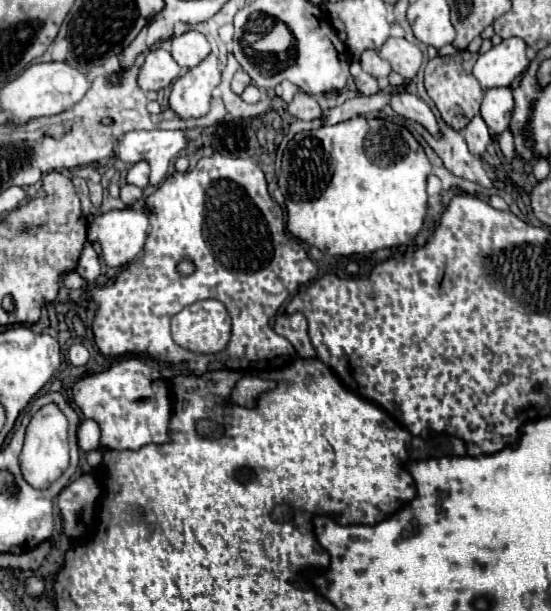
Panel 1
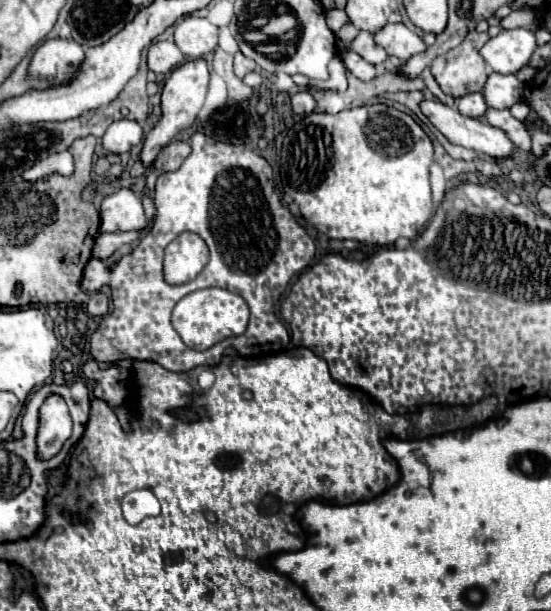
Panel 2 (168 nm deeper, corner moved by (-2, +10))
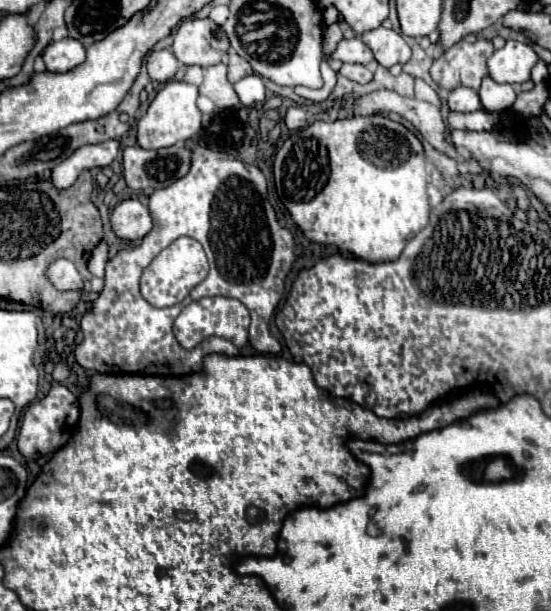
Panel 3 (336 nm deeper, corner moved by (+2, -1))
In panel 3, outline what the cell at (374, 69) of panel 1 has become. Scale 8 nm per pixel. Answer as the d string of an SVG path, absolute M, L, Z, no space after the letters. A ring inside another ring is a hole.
M354 37L354 39L342 39L334 53L332 53L332 59L338 59L342 63L362 63L362 65L368 65L374 55L372 51L362 43L360 37Z

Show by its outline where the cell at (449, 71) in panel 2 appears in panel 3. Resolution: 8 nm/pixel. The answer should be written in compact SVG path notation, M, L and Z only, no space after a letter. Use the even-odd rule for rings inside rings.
M478 39L474 43L458 41L432 63L430 75L446 91L458 85L478 89L482 77L488 75L486 61L492 53L494 47L490 39Z

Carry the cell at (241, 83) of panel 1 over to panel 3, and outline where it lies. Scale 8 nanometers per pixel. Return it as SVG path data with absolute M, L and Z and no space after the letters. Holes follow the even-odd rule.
M232 53L230 55L230 63L228 63L228 81L236 83L236 81L240 81L246 75L252 75L250 63L246 63L246 59L242 59L240 55Z

